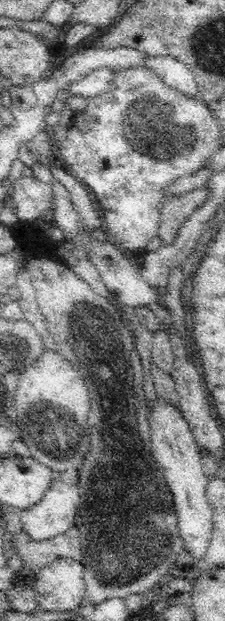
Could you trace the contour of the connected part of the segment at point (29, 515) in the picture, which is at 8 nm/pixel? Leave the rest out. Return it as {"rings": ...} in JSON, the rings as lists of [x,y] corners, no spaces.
{"rings":[[[56,473],[37,504],[28,509],[20,509],[16,513],[22,521],[23,530],[31,540],[40,542],[64,534],[75,526],[78,502],[78,488],[66,484]]]}

